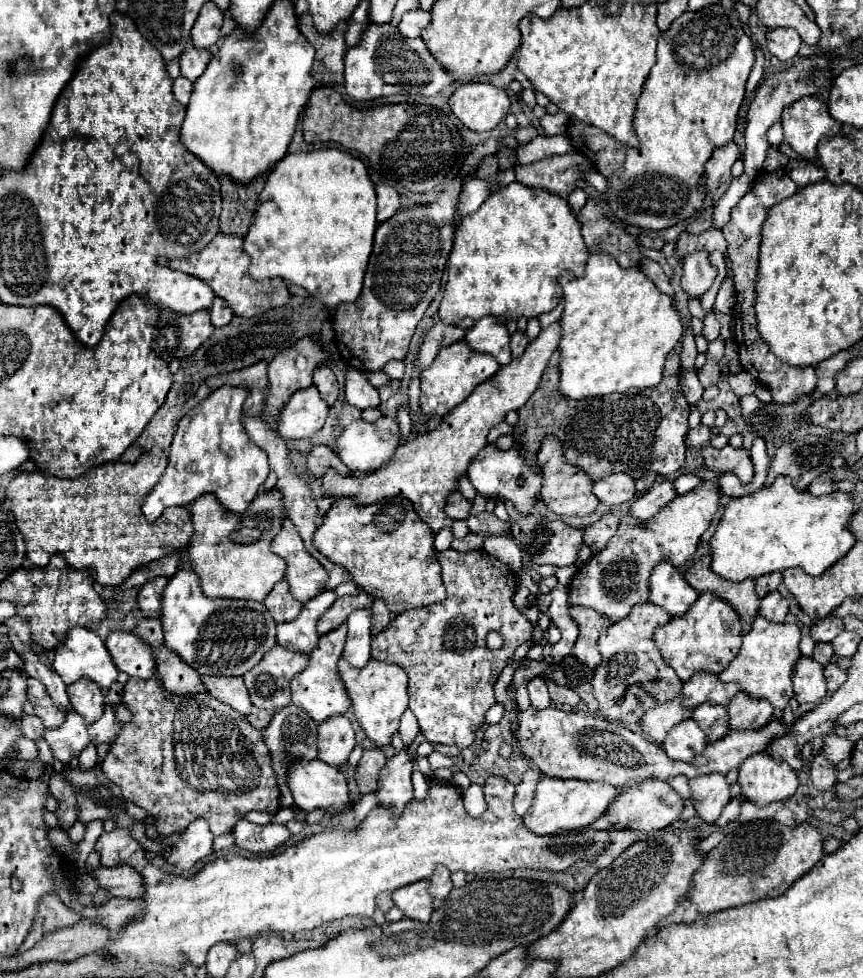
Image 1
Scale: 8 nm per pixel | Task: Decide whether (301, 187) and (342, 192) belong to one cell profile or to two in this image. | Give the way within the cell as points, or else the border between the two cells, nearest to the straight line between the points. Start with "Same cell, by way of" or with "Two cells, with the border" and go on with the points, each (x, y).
Same cell, by way of (322, 183)

